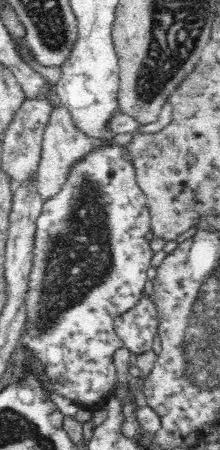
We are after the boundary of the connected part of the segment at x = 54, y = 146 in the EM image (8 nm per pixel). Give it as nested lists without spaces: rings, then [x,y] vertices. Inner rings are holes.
[[[58,105],[54,107],[52,115],[50,115],[50,121],[44,129],[44,135],[42,135],[42,147],[40,147],[40,153],[42,153],[42,159],[40,159],[40,167],[38,167],[38,177],[40,177],[40,195],[46,199],[46,197],[52,197],[64,183],[66,179],[66,171],[72,169],[74,163],[82,161],[88,153],[92,153],[94,149],[102,147],[102,141],[100,139],[94,139],[94,137],[88,137],[84,135],[76,123],[72,121],[70,113],[66,111],[66,107]]]

